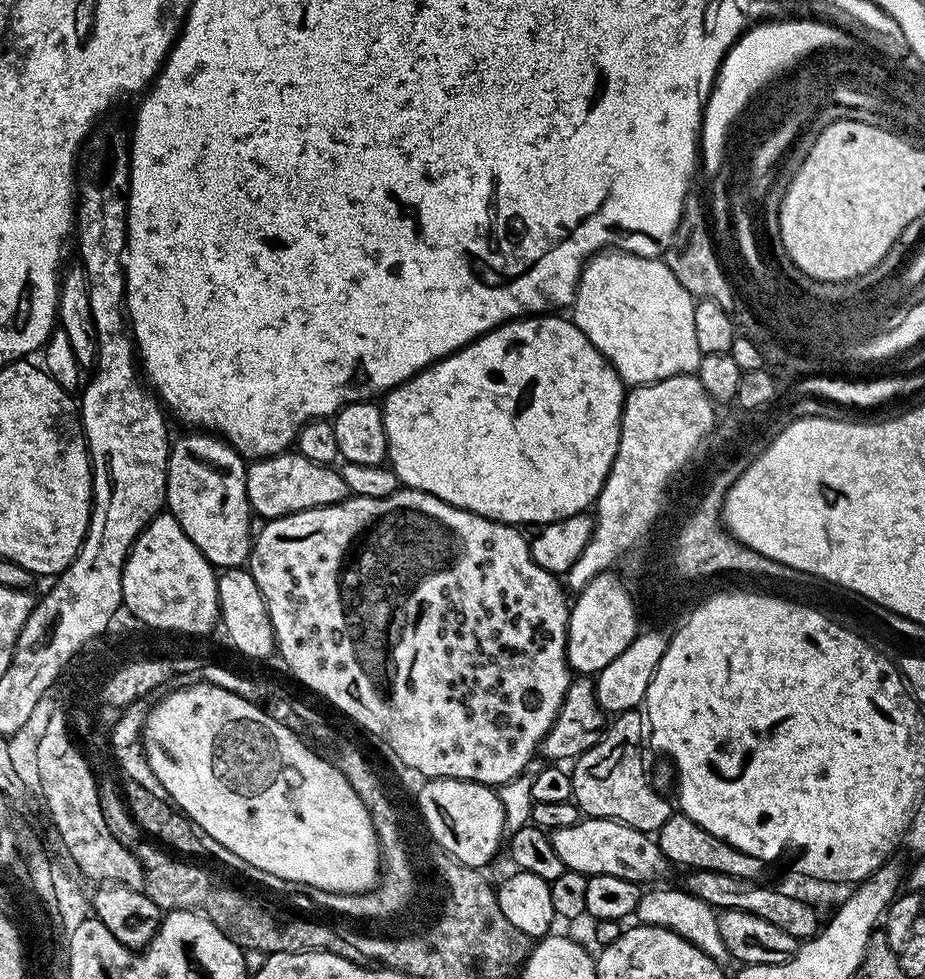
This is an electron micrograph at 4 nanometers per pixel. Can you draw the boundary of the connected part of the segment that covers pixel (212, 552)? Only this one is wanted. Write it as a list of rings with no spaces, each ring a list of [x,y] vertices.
[[[204,430],[189,431],[189,436],[184,436],[180,441],[171,445],[168,453],[168,498],[166,501],[167,511],[171,512],[172,517],[178,522],[178,526],[182,526],[182,530],[186,534],[186,538],[190,538],[190,542],[194,542],[194,546],[198,546],[198,550],[208,559],[217,569],[241,567],[247,561],[248,553],[252,550],[253,537],[250,534],[250,520],[253,513],[248,506],[248,495],[246,494],[246,460],[239,452],[232,449],[232,445],[227,440],[216,434],[209,434]]]

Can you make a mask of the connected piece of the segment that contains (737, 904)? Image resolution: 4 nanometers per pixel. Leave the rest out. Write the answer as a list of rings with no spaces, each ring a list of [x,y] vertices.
[[[692,870],[682,883],[683,891],[697,896],[717,910],[746,910],[750,914],[758,914],[758,918],[766,918],[766,922],[774,922],[778,930],[786,930],[786,934],[794,934],[803,942],[816,935],[822,927],[822,920],[816,917],[817,910],[811,903],[800,901],[798,897],[780,892],[779,887],[767,888],[767,883],[746,878],[733,878],[731,874],[718,874],[714,870]]]

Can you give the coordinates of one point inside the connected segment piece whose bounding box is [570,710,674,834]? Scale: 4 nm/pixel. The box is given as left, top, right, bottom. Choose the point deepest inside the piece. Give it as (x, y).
(609, 782)

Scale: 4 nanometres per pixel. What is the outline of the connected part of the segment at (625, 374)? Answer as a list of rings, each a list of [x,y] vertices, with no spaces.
[[[605,250],[596,253],[580,269],[580,282],[570,305],[570,319],[612,363],[625,385],[653,384],[671,376],[699,373],[702,354],[694,334],[695,305],[694,297],[686,291],[682,282],[678,282],[678,278],[674,278],[674,270],[670,270],[663,259]]]

